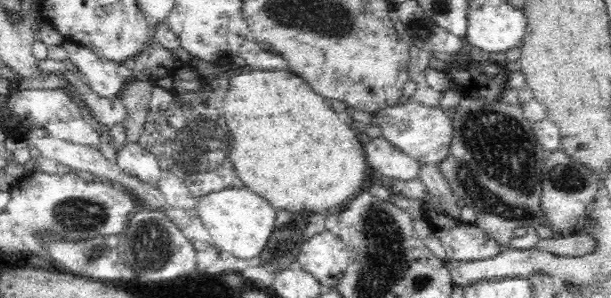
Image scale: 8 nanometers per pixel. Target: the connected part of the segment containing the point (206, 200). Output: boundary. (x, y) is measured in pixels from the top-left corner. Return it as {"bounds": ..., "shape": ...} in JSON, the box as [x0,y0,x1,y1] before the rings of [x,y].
{"bounds":[192,185,277,259],"shape":[[[245,185],[239,189],[231,186],[201,196],[192,213],[200,216],[201,222],[211,236],[210,242],[213,246],[222,254],[229,254],[238,259],[259,257],[269,242],[277,218],[277,209],[274,209],[270,200]]]}

